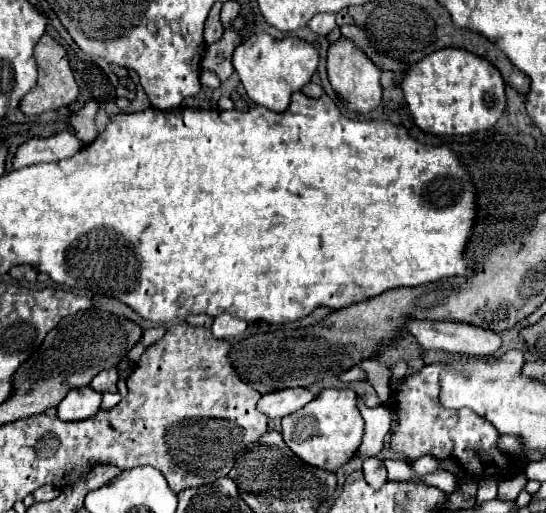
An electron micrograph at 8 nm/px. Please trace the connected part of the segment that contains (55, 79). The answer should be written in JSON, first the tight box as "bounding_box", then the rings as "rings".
{"bounding_box":[20,34,78,116],"rings":[[[44,34],[34,48],[34,58],[38,62],[38,84],[36,84],[34,90],[30,90],[24,96],[24,100],[20,102],[20,110],[26,116],[36,116],[36,114],[42,114],[42,112],[48,112],[48,110],[58,110],[58,108],[64,108],[64,106],[72,104],[78,98],[78,84],[76,84],[74,74],[70,70],[66,50],[54,38]]]}

